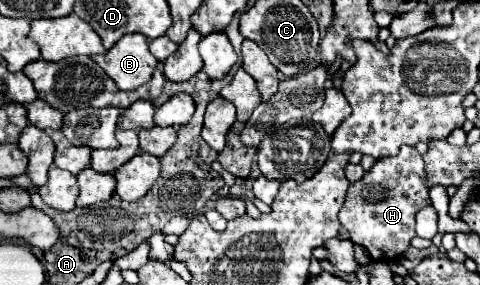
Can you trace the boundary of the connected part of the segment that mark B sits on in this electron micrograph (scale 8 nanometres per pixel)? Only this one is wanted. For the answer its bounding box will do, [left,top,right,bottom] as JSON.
[92,33,158,91]

